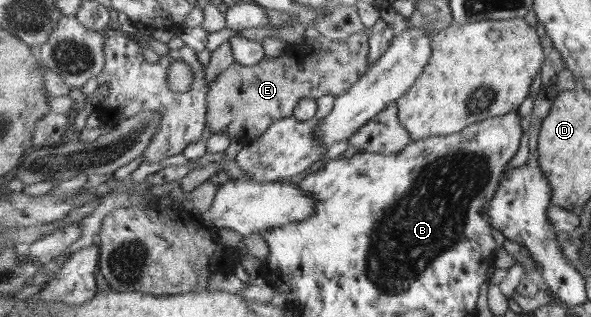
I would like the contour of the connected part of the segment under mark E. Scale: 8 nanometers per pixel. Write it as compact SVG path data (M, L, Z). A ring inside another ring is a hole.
M371 28L365 32L351 34L342 42L330 42L321 34L318 38L305 37L303 43L286 48L282 56L263 58L257 66L243 66L233 64L229 70L219 74L219 78L212 82L207 93L207 129L211 134L227 134L231 139L253 140L260 138L275 121L293 117L294 108L305 97L318 101L325 95L341 96L345 94L370 67L369 53Z

